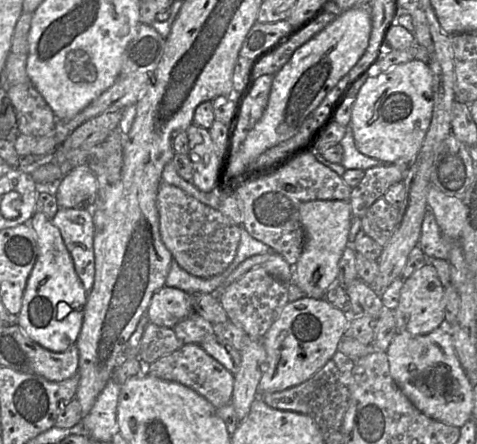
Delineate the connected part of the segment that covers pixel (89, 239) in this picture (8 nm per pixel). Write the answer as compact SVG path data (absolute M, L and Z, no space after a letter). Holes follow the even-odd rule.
M59 207L51 223L59 229L72 257L75 271L88 293L93 287L95 276L94 224L91 207ZM77 217L83 219L82 224L75 222Z

